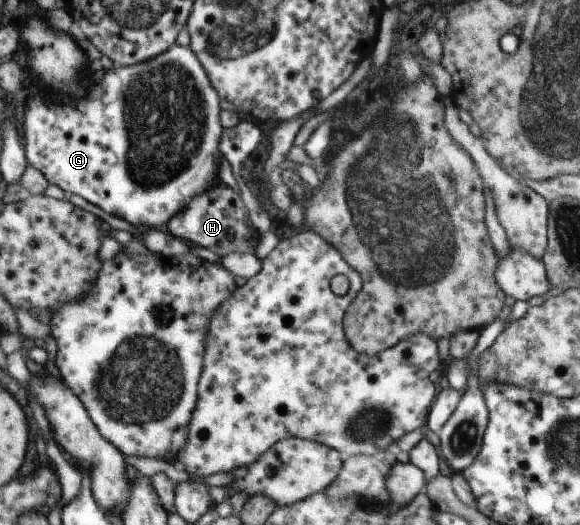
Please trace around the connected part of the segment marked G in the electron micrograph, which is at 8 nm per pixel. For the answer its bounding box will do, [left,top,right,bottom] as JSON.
[24,44,222,230]

